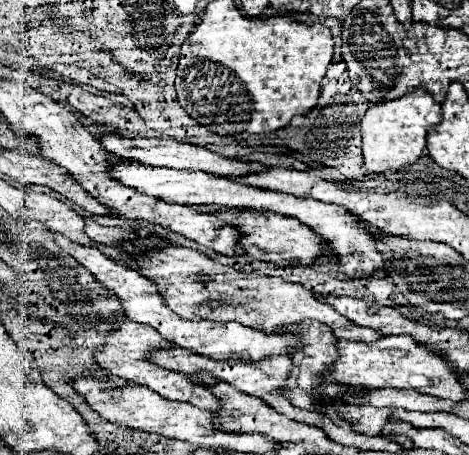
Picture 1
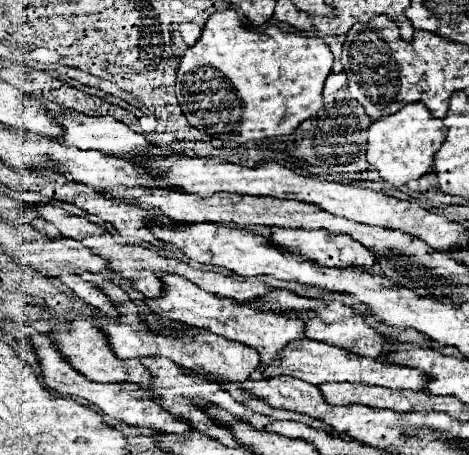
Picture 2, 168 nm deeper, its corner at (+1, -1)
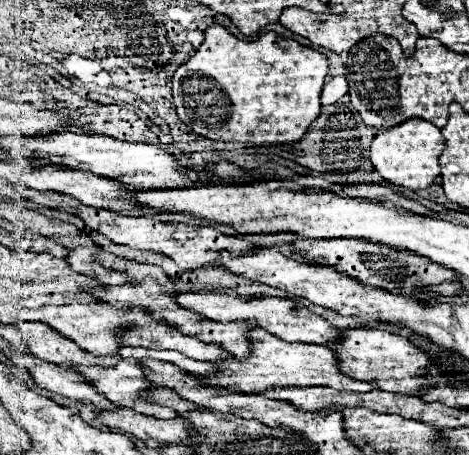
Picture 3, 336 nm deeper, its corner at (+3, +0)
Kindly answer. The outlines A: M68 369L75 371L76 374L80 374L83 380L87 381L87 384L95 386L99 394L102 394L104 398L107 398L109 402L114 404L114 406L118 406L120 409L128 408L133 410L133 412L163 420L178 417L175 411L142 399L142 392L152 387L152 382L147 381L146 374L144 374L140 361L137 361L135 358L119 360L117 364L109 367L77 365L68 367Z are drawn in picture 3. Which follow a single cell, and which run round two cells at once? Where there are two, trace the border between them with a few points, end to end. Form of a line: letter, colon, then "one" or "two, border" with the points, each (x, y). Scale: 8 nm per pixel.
A: one

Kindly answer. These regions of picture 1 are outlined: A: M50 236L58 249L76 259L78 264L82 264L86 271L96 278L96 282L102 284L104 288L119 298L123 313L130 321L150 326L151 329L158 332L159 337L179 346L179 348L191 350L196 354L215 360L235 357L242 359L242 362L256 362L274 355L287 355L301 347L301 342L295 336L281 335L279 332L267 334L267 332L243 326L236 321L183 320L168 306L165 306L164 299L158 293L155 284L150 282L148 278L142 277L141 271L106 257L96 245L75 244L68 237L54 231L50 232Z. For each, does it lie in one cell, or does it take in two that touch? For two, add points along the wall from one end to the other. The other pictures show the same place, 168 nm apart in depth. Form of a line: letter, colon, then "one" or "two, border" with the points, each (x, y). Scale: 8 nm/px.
A: one

